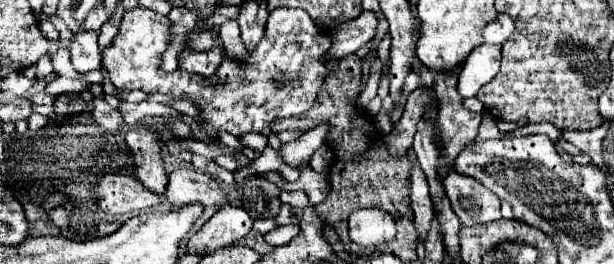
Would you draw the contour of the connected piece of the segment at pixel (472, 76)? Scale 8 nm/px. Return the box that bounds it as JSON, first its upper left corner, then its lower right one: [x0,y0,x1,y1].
[458,45,500,97]

